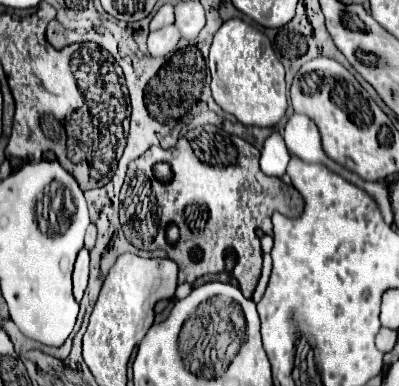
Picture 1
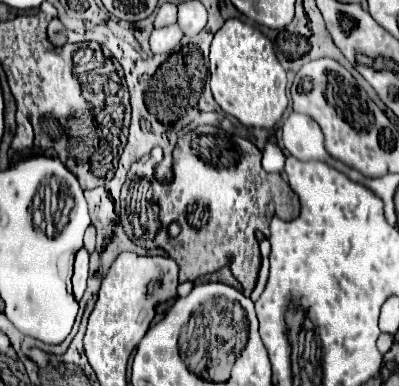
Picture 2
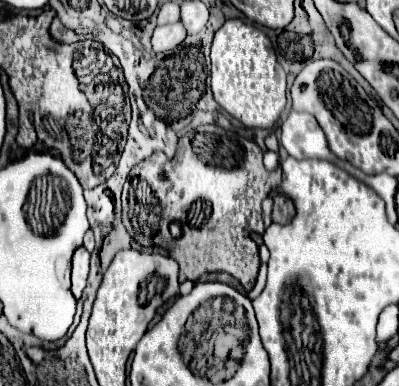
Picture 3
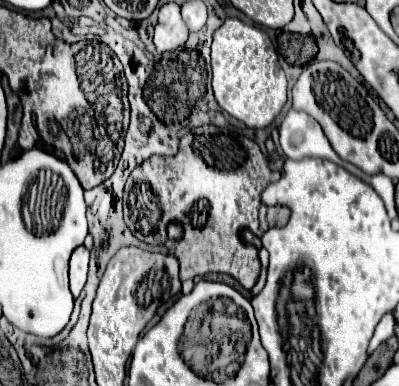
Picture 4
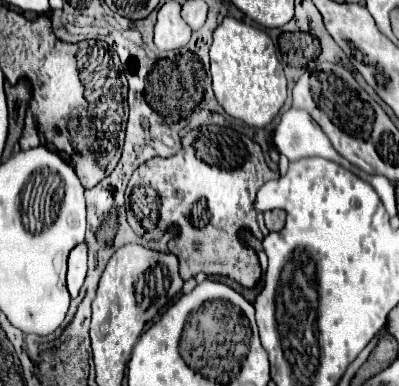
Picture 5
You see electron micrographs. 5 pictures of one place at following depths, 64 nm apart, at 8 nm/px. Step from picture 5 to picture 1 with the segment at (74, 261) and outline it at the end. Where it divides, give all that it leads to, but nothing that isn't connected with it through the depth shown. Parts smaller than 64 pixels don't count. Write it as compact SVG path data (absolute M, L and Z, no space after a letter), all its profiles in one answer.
M82 248L76 258L72 280L74 280L74 298L76 298L76 302L80 302L84 290L86 290L86 284L88 284L88 250L86 248Z

